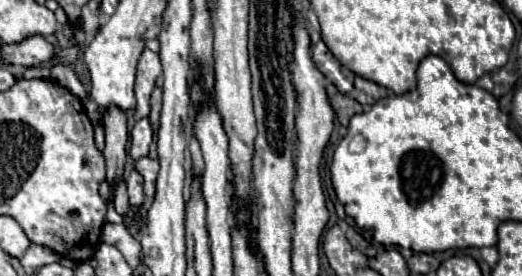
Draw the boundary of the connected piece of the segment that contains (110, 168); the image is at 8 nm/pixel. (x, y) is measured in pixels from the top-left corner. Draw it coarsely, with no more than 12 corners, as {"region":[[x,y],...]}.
{"region":[[110,106],[102,116],[106,134],[106,180],[122,178],[126,162],[126,114]]}

